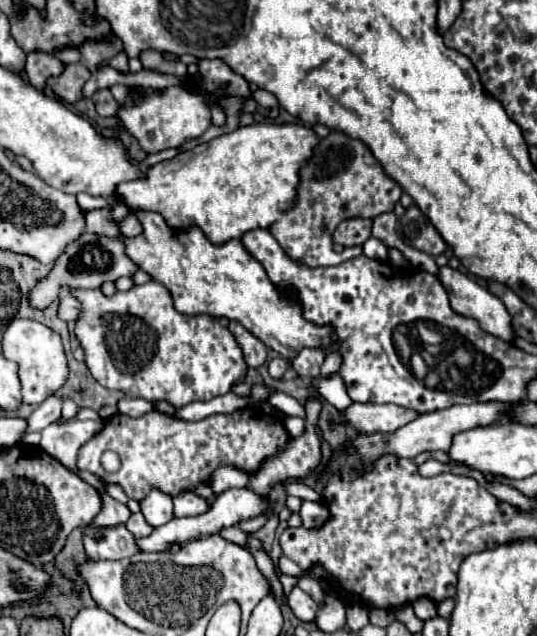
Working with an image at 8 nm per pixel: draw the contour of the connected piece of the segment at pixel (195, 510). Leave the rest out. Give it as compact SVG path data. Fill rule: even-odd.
M185 491L185 493L179 493L175 499L173 499L173 515L175 517L197 517L201 513L205 513L209 509L207 501L191 491Z

